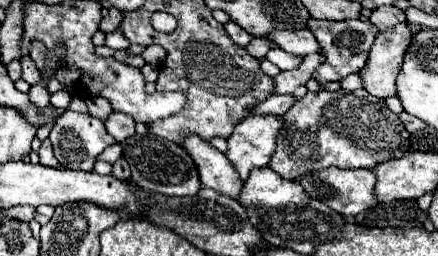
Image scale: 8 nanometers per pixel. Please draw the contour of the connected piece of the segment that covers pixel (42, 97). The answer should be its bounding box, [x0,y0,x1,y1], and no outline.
[28,84,50,106]

